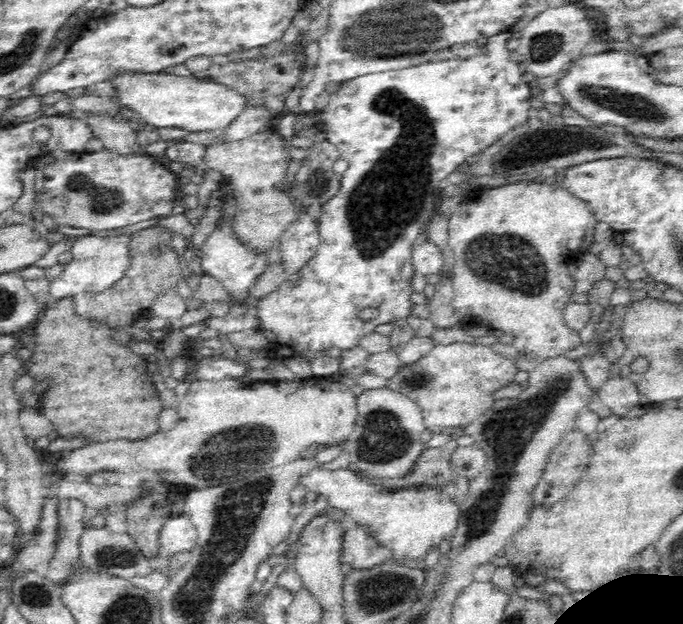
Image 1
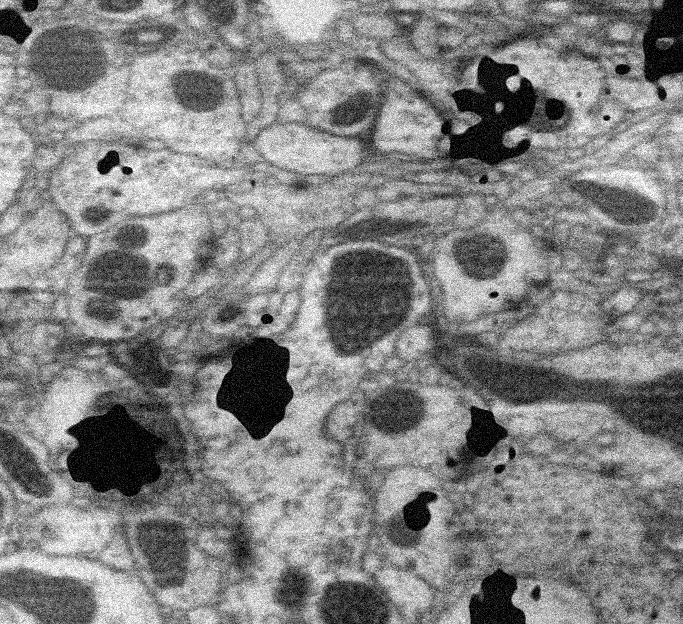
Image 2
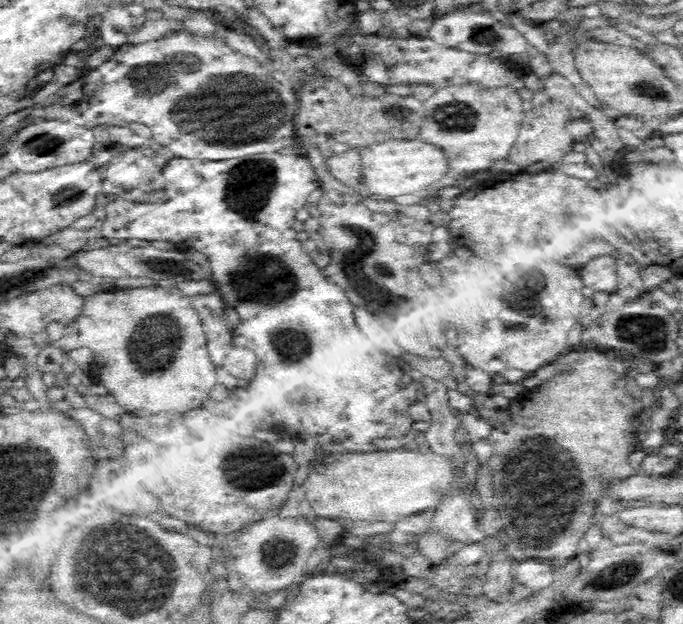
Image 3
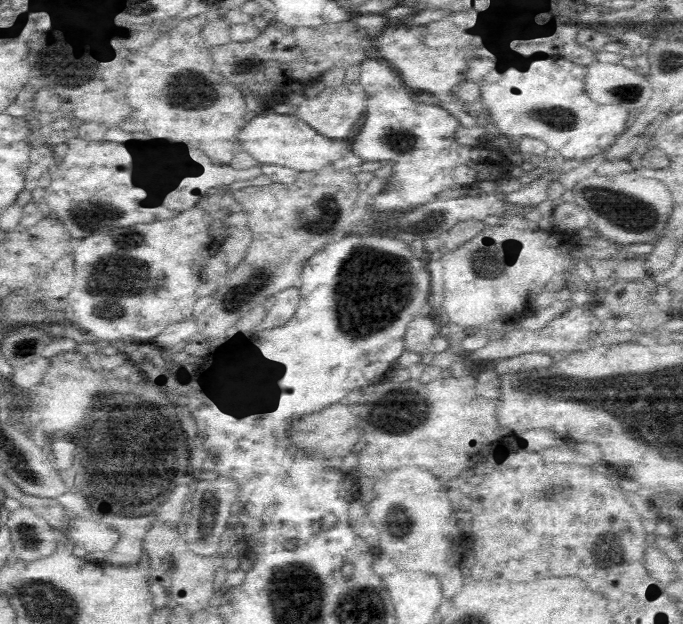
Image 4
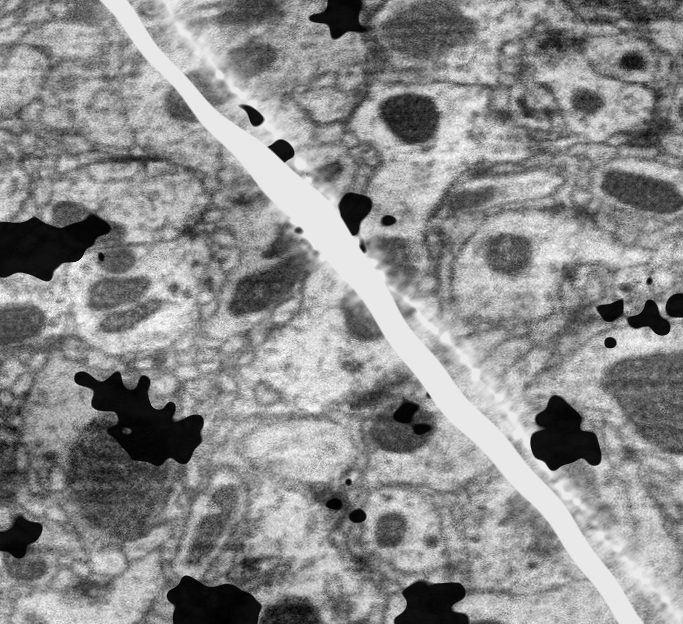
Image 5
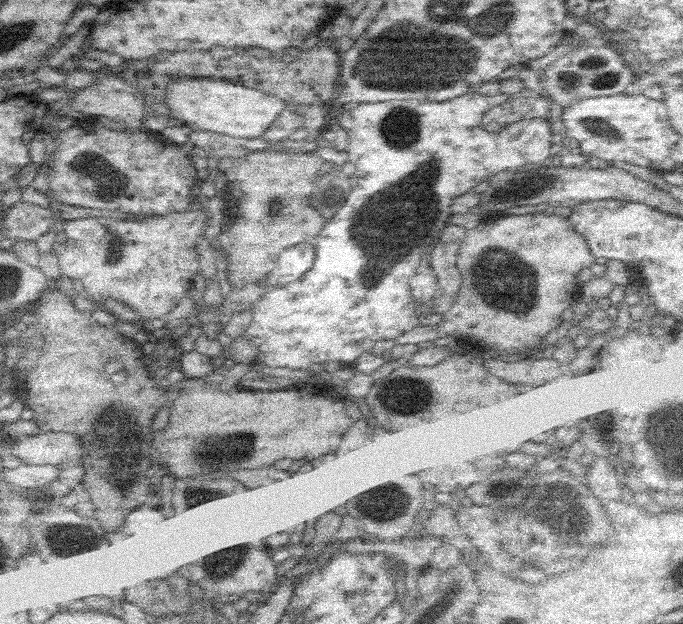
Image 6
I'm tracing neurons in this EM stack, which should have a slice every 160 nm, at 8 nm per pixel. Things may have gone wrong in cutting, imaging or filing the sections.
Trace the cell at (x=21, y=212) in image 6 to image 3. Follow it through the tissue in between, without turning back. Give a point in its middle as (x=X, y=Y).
(x=599, y=274)

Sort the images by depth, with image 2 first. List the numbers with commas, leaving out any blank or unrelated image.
2, 4, 5, 3, 6, 1

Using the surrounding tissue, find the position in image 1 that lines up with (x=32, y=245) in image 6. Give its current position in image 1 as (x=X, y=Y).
(x=32, y=269)

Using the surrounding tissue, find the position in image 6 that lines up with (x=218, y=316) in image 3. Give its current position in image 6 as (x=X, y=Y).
(x=439, y=250)

